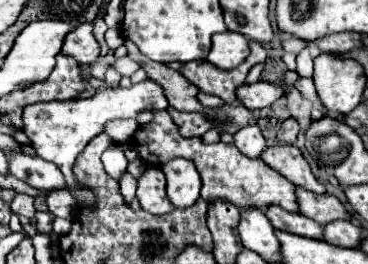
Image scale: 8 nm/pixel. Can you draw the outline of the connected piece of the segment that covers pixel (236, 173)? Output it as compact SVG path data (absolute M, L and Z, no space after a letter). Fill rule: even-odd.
M166 110L154 112L154 120L148 122L148 132L146 126L140 126L136 130L136 134L132 136L132 146L138 152L140 160L144 160L148 166L162 168L162 164L174 158L192 160L202 176L204 200L228 200L238 208L256 206L260 210L264 210L270 204L278 204L288 212L298 212L294 184L290 184L280 172L274 172L274 168L264 164L260 158L248 160L246 156L242 156L242 152L238 152L238 148L234 148L234 144L206 144L202 138L184 138Z

